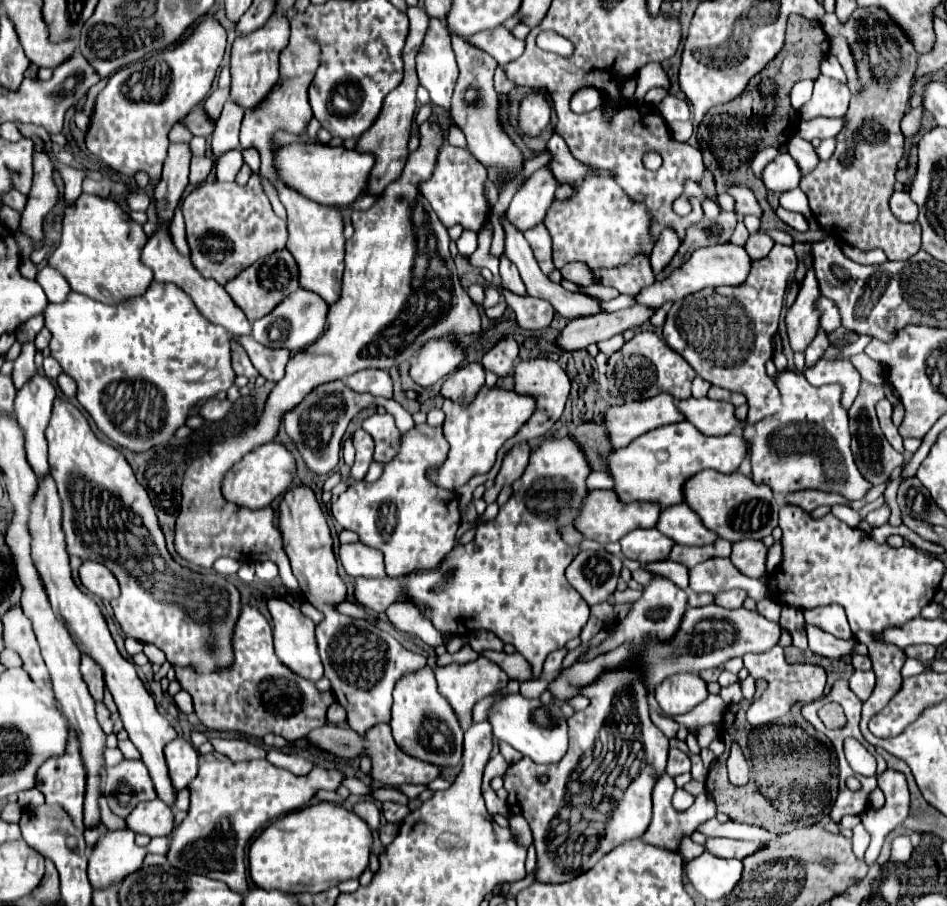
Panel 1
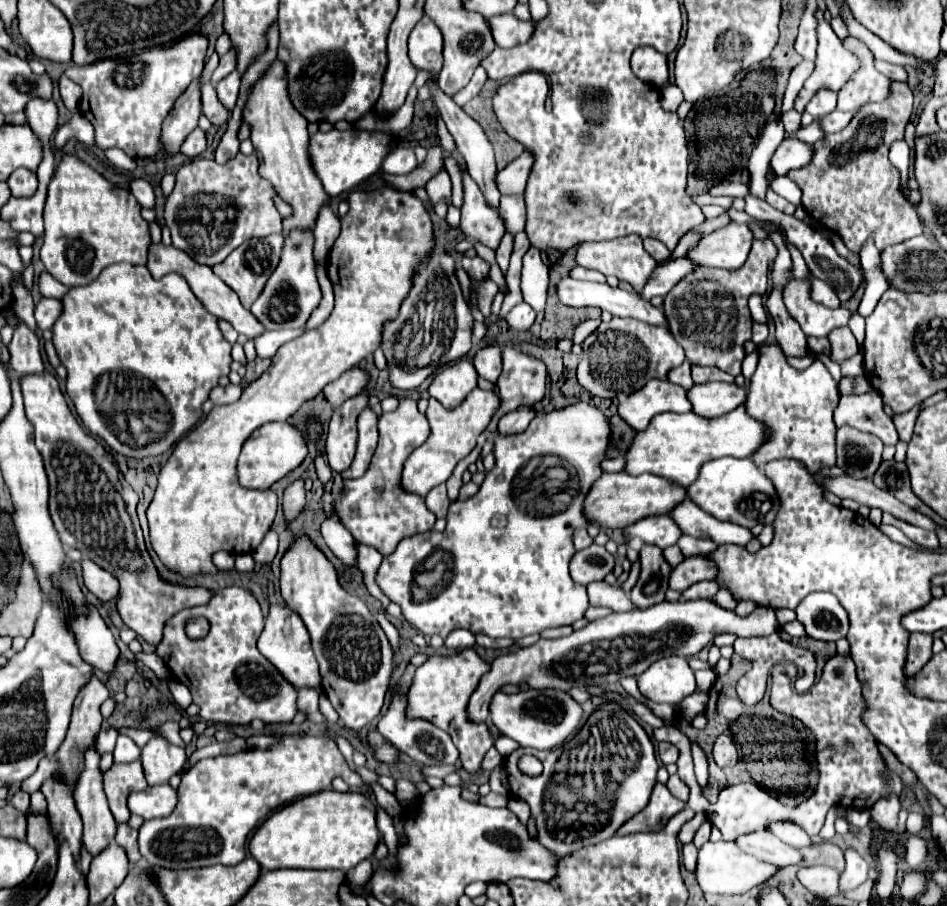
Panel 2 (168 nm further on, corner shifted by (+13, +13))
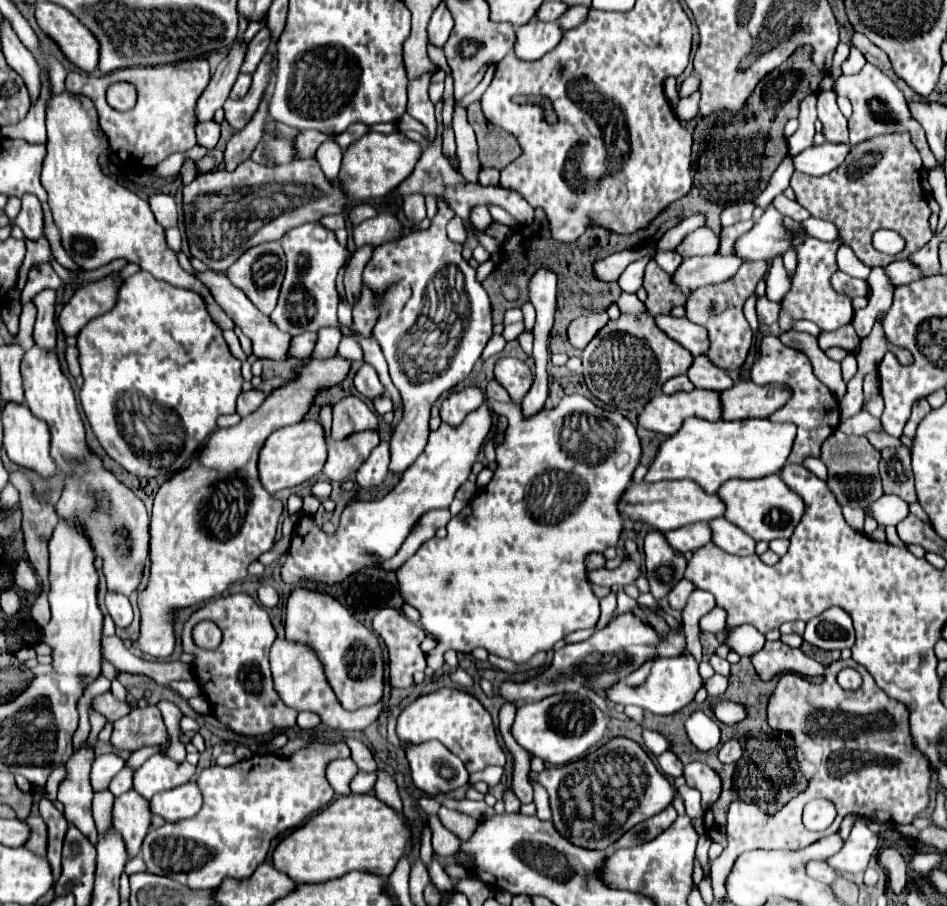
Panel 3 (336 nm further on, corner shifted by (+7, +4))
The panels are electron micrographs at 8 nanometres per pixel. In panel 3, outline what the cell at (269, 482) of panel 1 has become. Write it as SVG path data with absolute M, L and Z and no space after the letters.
M303 419L295 425L281 427L275 433L271 433L259 455L259 477L263 487L273 495L281 489L295 487L319 475L325 461L327 461L327 443L321 423L313 419Z

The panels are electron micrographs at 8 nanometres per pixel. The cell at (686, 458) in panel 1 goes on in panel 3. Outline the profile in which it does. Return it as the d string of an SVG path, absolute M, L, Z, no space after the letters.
M689 417L681 431L661 443L655 461L645 475L647 483L665 479L693 479L707 493L717 493L729 479L761 479L779 473L795 441L793 423L773 423L769 419L743 421L707 421Z

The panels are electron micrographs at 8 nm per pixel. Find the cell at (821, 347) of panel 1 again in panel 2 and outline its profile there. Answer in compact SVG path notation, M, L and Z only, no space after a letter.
M807 338L807 348L811 352L821 352L821 354L829 354L829 340L827 338Z

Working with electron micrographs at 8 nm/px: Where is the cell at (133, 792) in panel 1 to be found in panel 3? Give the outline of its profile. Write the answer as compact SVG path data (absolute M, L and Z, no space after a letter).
M135 789L115 799L113 827L123 837L129 857L139 855L141 843L151 827L151 817L153 813L149 809L149 801L135 793Z

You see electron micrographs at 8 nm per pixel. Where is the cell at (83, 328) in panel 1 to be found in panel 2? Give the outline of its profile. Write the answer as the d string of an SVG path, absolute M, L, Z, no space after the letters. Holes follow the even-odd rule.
M115 264L101 272L101 276L79 288L71 288L63 296L63 312L53 324L53 344L57 350L57 356L61 364L67 368L67 394L75 404L75 410L79 418L83 420L85 428L91 430L91 434L105 440L107 446L111 446L115 452L133 456L133 458L145 458L145 456L157 456L169 450L191 426L195 426L201 418L201 404L207 400L213 386L217 386L221 376L229 374L231 364L231 344L223 338L217 318L209 314L203 304L195 298L187 282L179 274L165 274L163 278L155 280L145 266L133 266L133 264ZM103 374L111 374L111 384L115 380L121 380L123 384L145 384L145 388L153 388L165 396L165 402L169 404L169 424L167 430L161 434L161 440L145 442L143 446L135 444L121 444L117 436L113 436L113 430L107 426L103 416L97 410L97 398L95 388L99 384L99 378Z

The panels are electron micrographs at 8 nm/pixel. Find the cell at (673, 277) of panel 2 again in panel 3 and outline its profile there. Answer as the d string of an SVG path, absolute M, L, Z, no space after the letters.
M707 255L707 257L689 257L675 271L675 285L685 293L695 291L697 287L729 281L745 261L737 255Z

